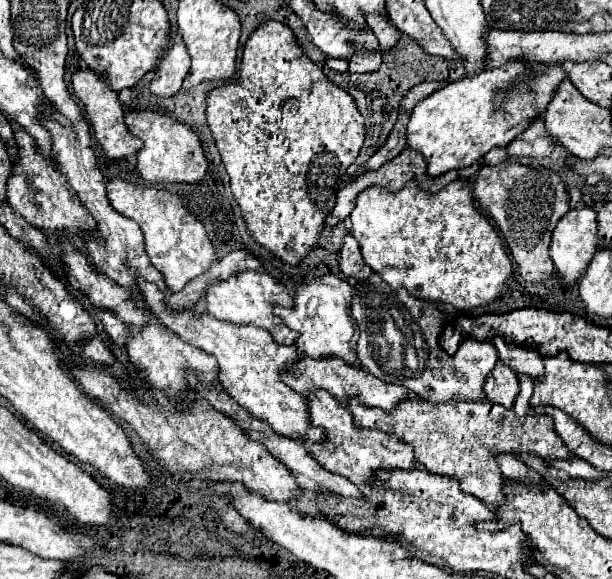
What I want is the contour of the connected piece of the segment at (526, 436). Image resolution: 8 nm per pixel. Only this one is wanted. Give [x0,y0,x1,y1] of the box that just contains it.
[350,399,576,505]

